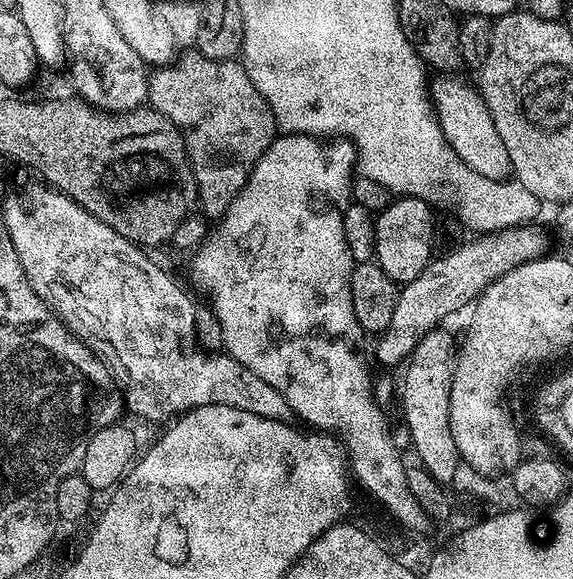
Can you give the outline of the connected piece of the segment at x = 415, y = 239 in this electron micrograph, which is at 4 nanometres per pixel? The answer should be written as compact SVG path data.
M414 196L394 199L387 210L376 213L375 219L375 262L398 286L404 286L419 278L423 270L434 259L433 218L434 209Z

